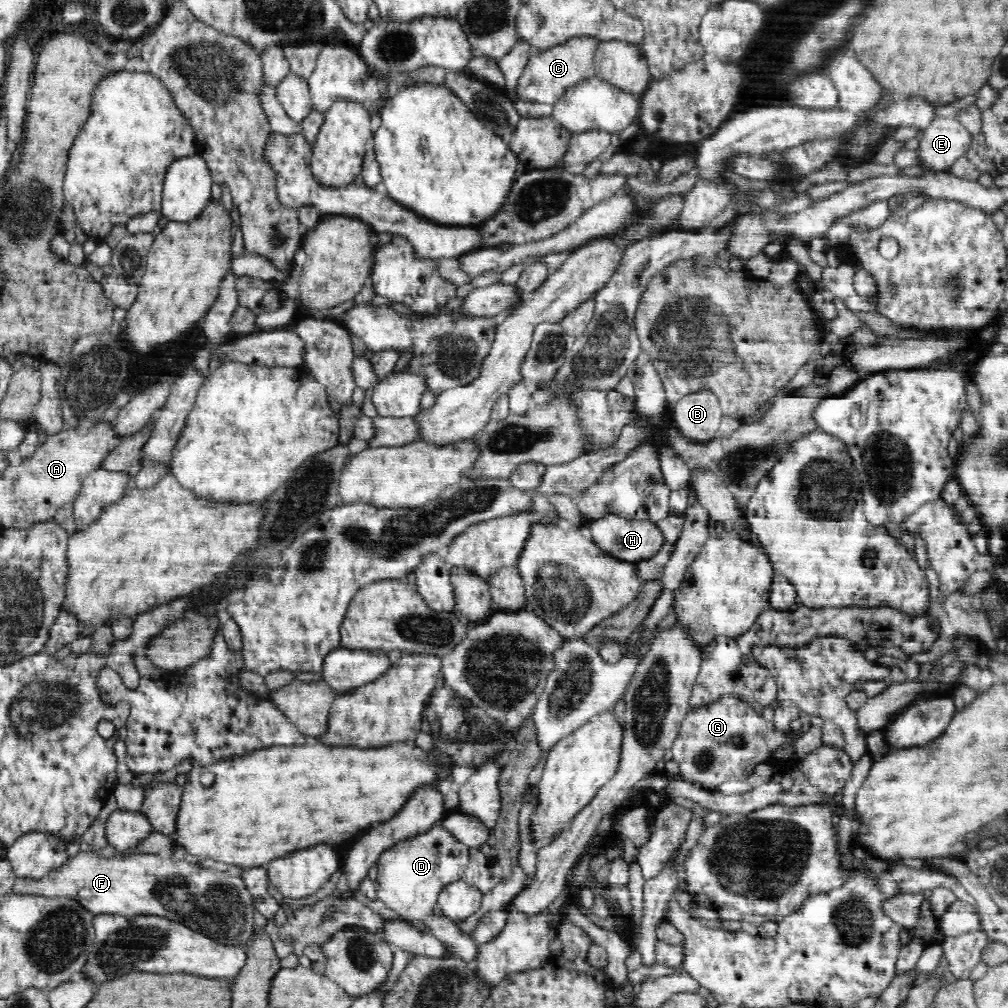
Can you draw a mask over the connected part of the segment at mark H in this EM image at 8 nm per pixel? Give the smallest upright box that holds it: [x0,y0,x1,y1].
[583,514,665,563]

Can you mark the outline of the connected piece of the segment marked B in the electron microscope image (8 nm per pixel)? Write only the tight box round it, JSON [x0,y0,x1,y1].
[672,388,723,441]

